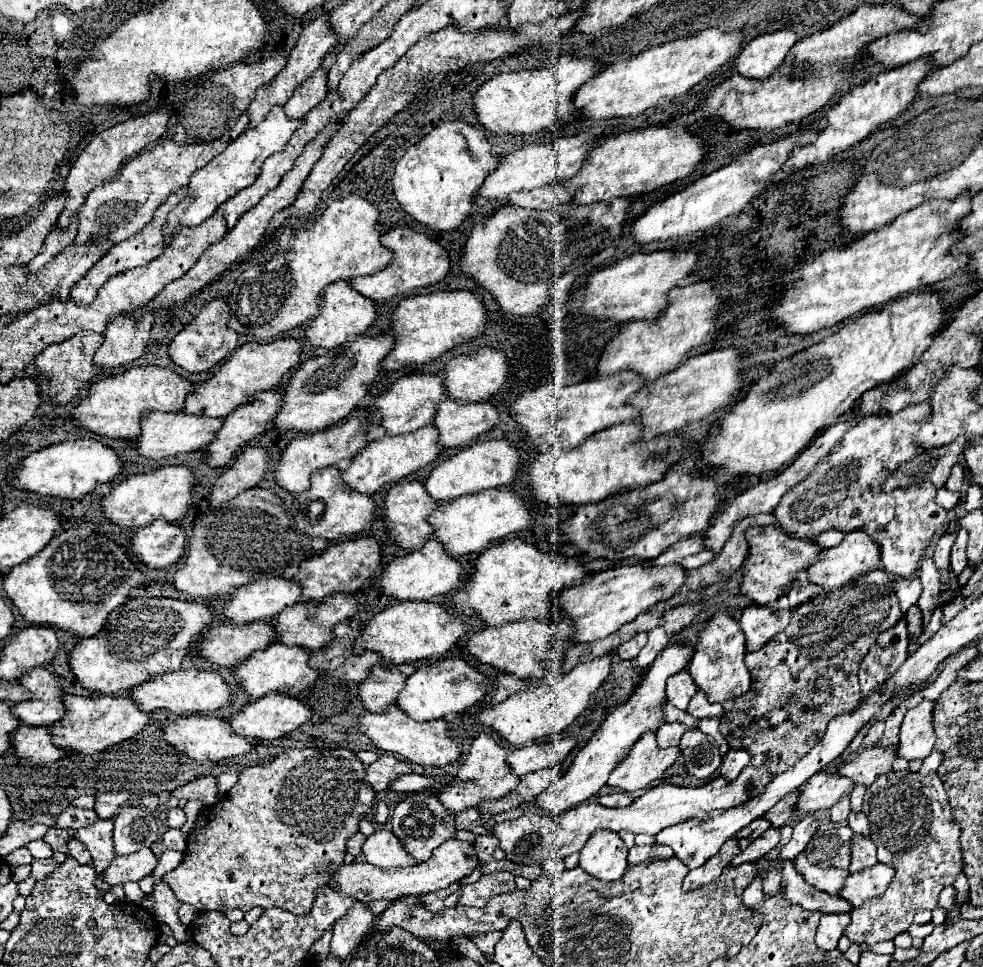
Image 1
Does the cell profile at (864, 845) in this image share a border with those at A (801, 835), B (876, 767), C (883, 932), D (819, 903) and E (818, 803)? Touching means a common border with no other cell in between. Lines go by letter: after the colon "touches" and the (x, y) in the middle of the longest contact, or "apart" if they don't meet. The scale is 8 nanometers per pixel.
A: apart
B: apart
C: touches (875, 848)
D: apart
E: apart

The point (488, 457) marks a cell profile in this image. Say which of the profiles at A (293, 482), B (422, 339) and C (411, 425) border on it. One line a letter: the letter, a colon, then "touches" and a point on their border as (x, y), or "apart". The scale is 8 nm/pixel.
A: apart
B: apart
C: apart

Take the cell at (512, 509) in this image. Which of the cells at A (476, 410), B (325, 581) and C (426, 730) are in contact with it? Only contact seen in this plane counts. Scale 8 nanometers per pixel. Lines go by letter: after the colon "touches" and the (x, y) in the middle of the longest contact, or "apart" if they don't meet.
A: apart
B: apart
C: apart

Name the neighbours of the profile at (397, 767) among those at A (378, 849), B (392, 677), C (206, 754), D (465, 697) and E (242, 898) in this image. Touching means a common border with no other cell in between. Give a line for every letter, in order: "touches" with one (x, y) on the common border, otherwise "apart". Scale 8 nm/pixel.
A: apart
B: apart
C: apart
D: apart
E: touches (368, 782)

